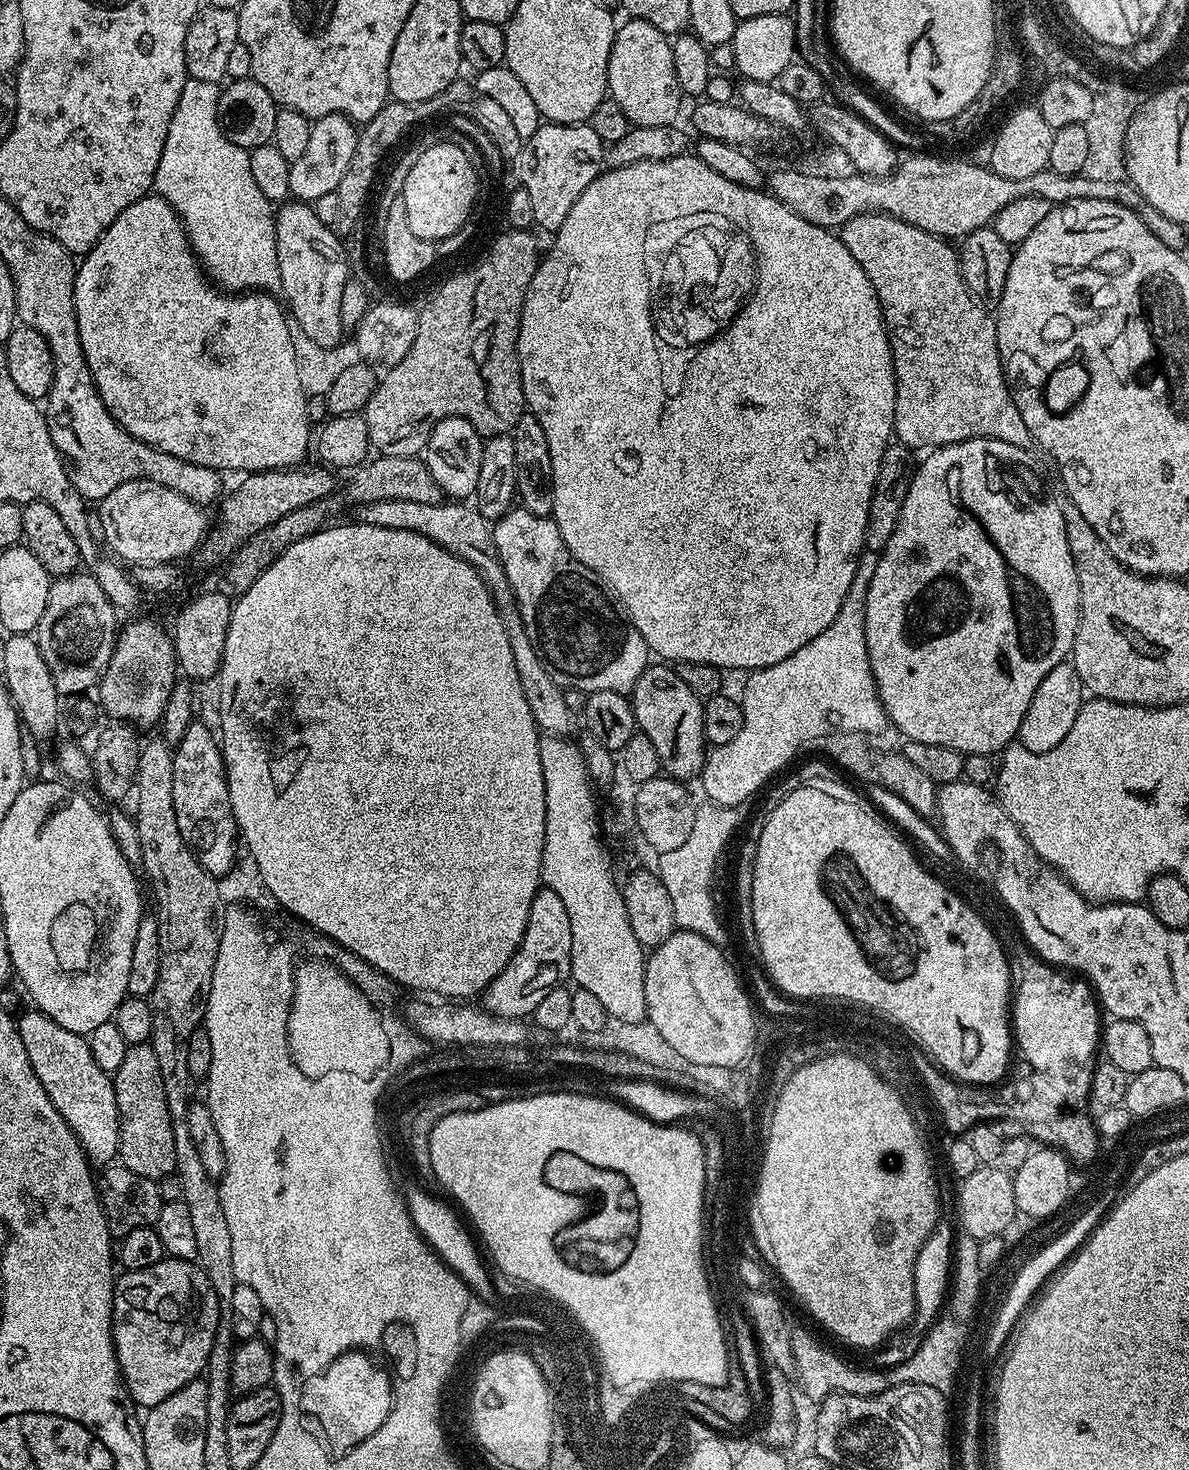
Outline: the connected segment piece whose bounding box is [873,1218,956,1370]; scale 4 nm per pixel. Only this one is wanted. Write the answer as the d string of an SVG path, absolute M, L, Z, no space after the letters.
M941 1218L936 1221L934 1230L927 1236L926 1242L923 1243L914 1264L914 1296L915 1310L910 1322L909 1330L902 1330L895 1335L895 1338L889 1343L890 1350L887 1348L879 1349L874 1355L873 1363L881 1369L893 1368L900 1365L906 1359L910 1358L916 1352L921 1341L921 1335L927 1333L929 1328L936 1322L938 1313L944 1307L947 1301L947 1294L950 1288L950 1277L952 1274L952 1265L954 1262L954 1245L956 1232L952 1223Z

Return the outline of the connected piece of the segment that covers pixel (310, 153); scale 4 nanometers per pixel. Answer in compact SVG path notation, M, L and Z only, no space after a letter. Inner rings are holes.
M326 114L312 121L306 154L291 161L289 197L296 202L314 202L325 194L335 192L354 158L358 128L342 114Z

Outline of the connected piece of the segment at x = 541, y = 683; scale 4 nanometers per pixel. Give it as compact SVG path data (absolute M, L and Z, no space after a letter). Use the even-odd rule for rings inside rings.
M379 500L369 504L353 507L353 519L357 523L382 526L386 530L410 530L430 538L438 546L442 546L453 556L464 560L480 575L482 582L492 593L496 608L504 619L504 629L510 638L510 650L514 654L514 666L518 670L518 682L522 682L522 694L526 694L526 702L530 706L530 714L534 714L534 722L541 733L552 738L564 738L569 735L568 727L574 723L570 710L566 710L566 698L562 685L550 674L550 670L542 662L538 650L530 642L524 629L520 612L516 608L516 599L512 596L512 587L508 584L506 574L502 570L500 556L496 553L496 543L492 541L492 524L482 518L475 507L464 502L402 502L401 500Z

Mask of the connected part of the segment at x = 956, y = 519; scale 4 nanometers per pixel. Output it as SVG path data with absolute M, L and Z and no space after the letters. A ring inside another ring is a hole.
M963 440L963 441L962 441L962 442L958 442L958 443L957 443L957 444L945 444L945 445L943 445L943 446L941 446L941 447L938 447L938 448L934 448L934 449L931 449L931 451L929 451L929 452L928 452L928 453L927 453L927 455L925 455L925 456L928 456L928 457L926 457L926 458L925 458L925 460L924 460L924 461L922 461L922 462L921 462L921 464L920 464L920 461L919 461L919 464L918 464L918 467L917 467L917 468L916 468L916 469L915 469L915 471L913 471L913 473L912 473L912 481L911 481L911 482L910 482L910 490L906 490L906 502L902 502L902 514L901 514L901 515L900 515L900 517L899 517L899 518L898 518L898 526L897 526L897 527L896 527L896 529L895 529L895 530L894 530L894 534L890 534L890 542L886 542L886 546L885 546L885 547L884 547L884 551L883 551L883 552L881 552L881 553L879 553L879 557L880 557L880 561L879 561L879 562L878 562L878 566L877 566L877 567L876 567L876 569L875 569L875 570L874 570L874 578L870 578L870 590L866 590L866 650L867 650L867 651L868 651L868 653L869 653L869 654L870 654L870 666L871 666L871 667L872 667L872 673L873 673L873 674L874 674L874 682L875 682L875 683L876 683L876 689L877 689L877 690L878 690L878 694L879 694L879 695L880 695L880 701L881 701L881 702L882 702L882 706L883 706L883 707L884 707L884 713L885 713L885 714L887 714L887 716L888 716L888 723L889 723L889 725L891 725L891 727L892 727L892 728L893 728L893 729L894 729L894 728L895 728L895 727L896 727L896 728L897 728L897 730L898 730L898 731L900 731L900 732L901 732L901 734L902 734L902 735L904 735L904 738L907 738L907 739L908 739L908 740L913 740L913 741L914 741L914 742L926 742L926 743L927 743L927 744L933 744L933 745L934 745L934 746L950 746L950 747L951 747L951 748L953 748L953 749L954 749L954 750L958 750L958 751L959 751L959 752L963 752L963 753L965 753L965 754L967 754L967 755L986 755L986 756L989 756L989 757L991 757L991 756L992 756L992 755L993 755L993 754L996 754L996 753L999 753L999 752L1000 752L1000 751L1001 751L1001 750L1003 750L1003 749L1005 749L1005 748L1007 748L1007 747L1008 747L1008 745L1009 745L1009 744L1011 744L1011 743L1013 743L1013 741L1015 741L1015 740L1016 740L1016 739L1017 739L1017 736L1018 736L1018 733L1019 733L1019 731L1020 731L1020 727L1021 727L1021 726L1022 726L1022 718L1026 718L1026 709L1027 709L1027 708L1029 708L1029 706L1030 706L1030 698L1034 698L1034 690L1038 690L1038 682L1042 682L1042 678L1046 678L1046 674L1050 674L1050 670L1054 670L1054 666L1058 666L1058 665L1059 665L1059 664L1063 664L1063 663L1065 663L1065 661L1067 661L1067 660L1068 660L1068 659L1069 659L1069 656L1070 656L1070 653L1071 653L1071 650L1072 650L1072 643L1073 643L1073 642L1074 642L1074 638L1075 638L1075 637L1076 637L1076 636L1070 636L1070 634L1068 634L1068 632L1070 632L1070 630L1064 630L1064 632L1060 632L1060 638L1056 638L1056 628L1054 628L1054 612L1052 612L1052 606L1050 606L1050 602L1048 602L1048 596L1046 596L1046 592L1044 592L1044 590L1042 590L1042 586L1038 586L1038 582L1036 582L1036 580L1034 580L1034 578L1030 578L1030 576L1028 576L1028 574L1024 574L1024 572L1020 572L1020 570L1018 570L1018 568L1016 568L1016 566L1014 566L1014 564L1012 564L1012 562L1010 562L1010 560L1008 560L1008 558L1006 558L1006 554L1004 554L1004 552L1002 552L1002 548L1000 548L1000 546L998 546L998 542L996 542L996 540L994 540L994 536L992 536L992 530L990 530L990 528L988 528L988 526L986 526L986 516L988 516L988 504L980 504L980 498L978 498L978 488L964 488L964 470L966 470L966 468L968 468L968 474L970 474L970 470L972 470L972 476L978 476L978 478L980 478L980 472L982 472L982 466L984 466L984 464L982 464L982 462L986 462L986 460L988 460L988 458L990 458L990 456L992 456L992 462L996 462L996 452L998 452L998 454L1000 454L1000 452L1002 452L1002 454L1004 454L1004 450L1008 450L1008 444L1007 444L1007 443L1006 443L1006 442L1002 442L1002 441L1001 441L1001 440ZM1054 638L1056 638L1056 646L1054 646ZM1034 646L1036 646L1036 648L1034 648ZM1052 646L1054 646L1054 650L1052 650L1052 652L1050 652L1050 656L1046 656L1046 658L1044 658L1044 660L1034 660L1034 662L1032 662L1032 660L1028 660L1028 658L1026 658L1026 656L1028 656L1028 654L1040 654L1040 652L1038 652L1038 648L1046 648L1046 650L1048 650L1048 648L1052 648Z

